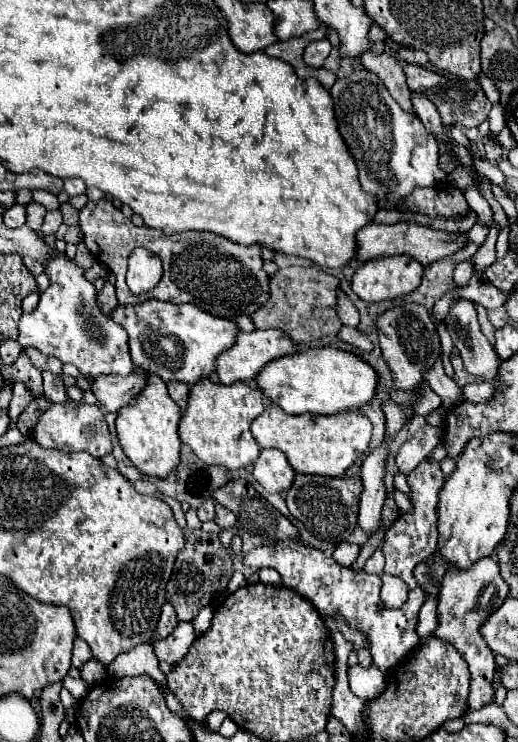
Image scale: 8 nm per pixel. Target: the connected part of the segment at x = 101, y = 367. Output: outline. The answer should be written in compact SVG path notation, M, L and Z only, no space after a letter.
M60 255L50 259L44 269L50 277L50 287L40 293L40 303L32 313L20 317L20 337L18 343L26 347L36 347L44 355L58 357L62 363L76 365L84 375L128 375L134 371L128 335L116 325L108 315L98 309L96 287L84 277L84 269L72 259Z

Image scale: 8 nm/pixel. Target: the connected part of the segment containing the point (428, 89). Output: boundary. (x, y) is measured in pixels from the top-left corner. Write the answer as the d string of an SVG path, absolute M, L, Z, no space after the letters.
M408 63L404 65L404 73L406 73L406 83L410 87L412 93L422 93L426 95L438 109L442 123L444 125L464 125L464 127L478 127L482 121L488 119L490 113L490 101L486 99L482 87L476 81L462 81L462 79L448 79L444 75L438 75L434 71L428 71L420 65Z

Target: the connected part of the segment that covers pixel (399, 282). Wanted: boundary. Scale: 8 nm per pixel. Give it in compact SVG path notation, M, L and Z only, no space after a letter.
M410 255L370 259L352 277L352 291L368 301L384 301L412 293L422 279L424 267Z

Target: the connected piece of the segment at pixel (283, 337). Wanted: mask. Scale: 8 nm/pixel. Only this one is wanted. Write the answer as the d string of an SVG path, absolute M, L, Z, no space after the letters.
M266 329L266 331L250 331L250 333L238 333L236 335L236 343L220 353L220 359L216 359L216 373L220 377L220 383L230 385L234 381L252 381L256 377L256 373L270 361L282 357L282 355L290 355L296 351L296 343L280 329Z

